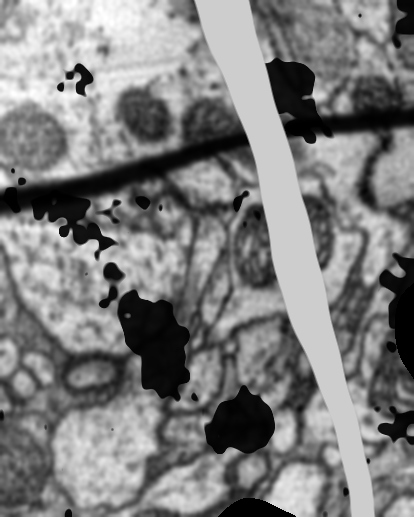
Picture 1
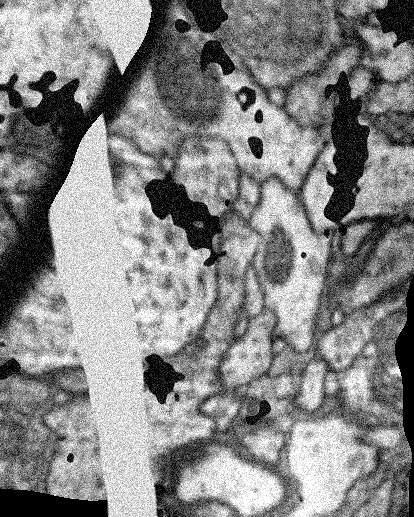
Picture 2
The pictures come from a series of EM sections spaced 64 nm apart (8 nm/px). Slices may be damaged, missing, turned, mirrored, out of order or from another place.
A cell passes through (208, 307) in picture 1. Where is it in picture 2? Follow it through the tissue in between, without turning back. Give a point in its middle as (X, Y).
(255, 301)

